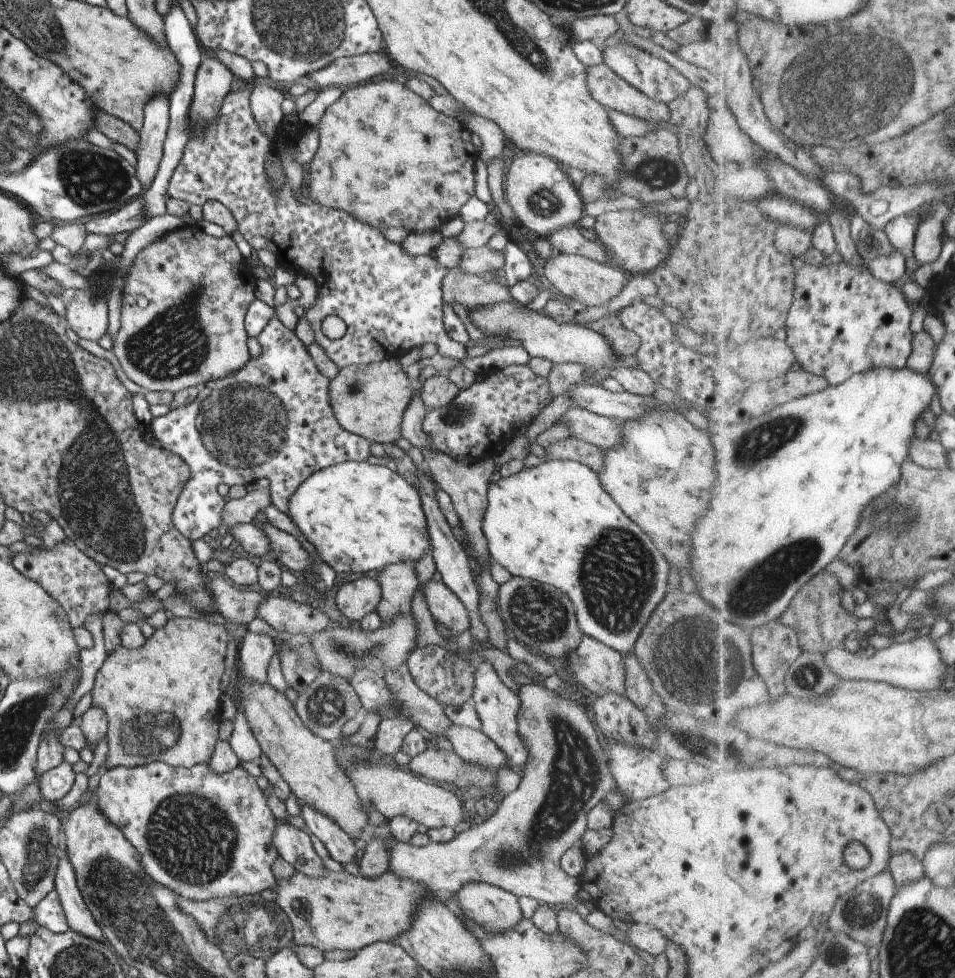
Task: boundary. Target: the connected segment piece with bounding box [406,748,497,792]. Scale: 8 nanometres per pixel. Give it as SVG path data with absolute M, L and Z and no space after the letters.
M443 748L425 749L422 753L410 758L407 770L417 776L435 782L448 782L449 785L462 791L467 785L475 785L483 792L491 792L495 788L497 772L485 770L480 766L465 763L455 752L447 752Z

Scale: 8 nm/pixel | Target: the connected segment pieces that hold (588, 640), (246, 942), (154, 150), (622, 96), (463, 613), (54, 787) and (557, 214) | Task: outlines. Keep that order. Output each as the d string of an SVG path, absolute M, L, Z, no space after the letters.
M582 635L569 656L568 672L578 684L593 694L617 693L624 696L626 674L622 655L593 638Z
M243 895L211 899L207 902L177 899L178 911L195 919L210 943L218 944L227 959L239 953L266 960L286 944L292 946L291 928L282 910L275 902L265 901L260 895Z
M163 93L151 95L142 108L138 148L133 151L136 156L133 168L142 186L151 184L157 172L167 127L168 96Z
M605 64L586 68L586 87L588 88L589 94L593 97L593 100L596 100L601 106L619 110L619 112L629 115L633 120L652 125L655 127L653 128L655 130L659 129L657 125L660 123L670 121L670 112L665 103L647 98L642 92L639 92L636 88L633 88L633 86L622 81L614 72L611 72L609 67Z
M431 579L423 586L422 591L433 620L443 624L456 636L469 628L470 618L467 609L441 580L437 582Z
M64 760L56 767L41 773L37 778L41 800L56 802L63 798L69 792L73 778L75 778L75 774L71 771L71 765Z
M529 151L509 162L504 172L504 200L511 207L519 228L530 235L547 238L558 228L578 222L583 215L583 202L562 165L548 156Z

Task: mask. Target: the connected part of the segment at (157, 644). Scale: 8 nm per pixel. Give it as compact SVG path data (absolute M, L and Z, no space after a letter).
M172 615L171 618L166 620L163 628L155 629L153 634L149 638L146 638L145 642L139 648L130 649L120 644L108 653L103 664L98 668L92 690L90 691L92 695L91 705L101 707L105 711L108 720L106 724L108 750L103 764L99 767L102 772L119 765L136 767L137 765L149 764L155 761L161 761L172 767L185 768L199 763L209 762L214 746L219 740L217 738L217 727L221 720L219 706L220 696L223 694L219 690L219 682L221 682L219 678L225 672L225 662L223 660L225 660L225 646L227 646L228 639L226 628L223 625L208 623L202 618L175 617Z

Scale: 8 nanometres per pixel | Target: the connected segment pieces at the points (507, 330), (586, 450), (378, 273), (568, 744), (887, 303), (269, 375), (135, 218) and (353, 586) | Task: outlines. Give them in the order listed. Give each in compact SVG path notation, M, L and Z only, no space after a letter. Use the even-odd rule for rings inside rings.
M496 302L486 305L475 305L468 311L471 324L478 328L485 336L499 336L519 340L519 344L527 351L530 357L541 357L557 363L577 363L585 367L597 369L606 366L611 369L619 368L618 356L613 352L611 343L602 334L593 329L578 325L574 322L562 323L549 318L539 311L531 311L524 304Z
M570 437L565 441L546 449L546 456L549 460L558 460L563 458L568 461L575 461L588 466L596 473L600 473L603 468L604 454L603 450L593 446L592 443Z
M239 88L238 90L233 90L233 92L228 92L225 95L225 98L222 100L221 106L218 108L218 116L210 123L206 123L205 125L196 125L193 129L191 129L191 134L189 134L189 138L187 139L184 152L181 155L179 162L176 164L176 167L173 169L171 176L169 177L168 185L166 188L166 198L185 201L189 205L197 204L199 206L202 206L205 201L219 201L231 211L231 214L235 219L239 234L243 236L245 242L249 244L250 248L253 248L253 250L256 251L258 251L260 248L269 250L269 252L272 252L275 255L278 264L277 266L281 266L281 268L290 268L291 270L295 271L296 274L300 273L312 278L316 284L315 303L311 309L307 310L306 312L304 311L302 317L305 317L310 322L310 327L314 332L314 342L316 342L324 350L329 360L331 360L331 362L333 362L333 364L335 364L339 369L341 367L349 367L353 365L361 366L364 364L377 362L383 360L385 357L393 357L394 359L397 359L399 356L405 354L405 352L411 350L412 348L418 348L421 346L421 344L427 344L427 342L435 344L435 346L437 346L438 354L441 356L456 359L465 357L467 348L461 343L453 341L451 338L449 338L449 336L447 336L447 333L445 333L445 328L443 328L441 313L442 278L446 272L449 272L449 270L455 268L458 264L460 254L463 252L462 248L460 247L461 244L459 240L454 237L442 238L441 243L427 255L411 257L408 254L401 252L401 244L398 245L386 242L382 236L383 232L381 232L378 228L373 228L364 222L354 219L349 213L346 213L345 211L329 208L329 206L325 206L317 202L310 202L305 199L302 199L302 201L299 202L299 200L295 198L295 194L293 194L292 190L289 188L289 185L286 184L285 178L284 185L274 193L271 190L268 180L266 179L266 174L264 171L264 158L269 154L275 155L280 160L280 163L283 164L284 159L280 158L280 154L285 149L289 149L291 154L294 156L294 159L301 166L305 163L309 164L318 147L318 130L316 129L316 126L301 126L299 124L299 128L293 129L291 126L290 130L287 131L282 126L281 122L280 130L276 135L276 138L268 137L265 133L260 131L260 128L257 126L257 123L251 114L250 106L248 103L249 95L250 91L245 88ZM329 314L333 314L341 318L346 326L345 334L343 334L343 336L341 336L341 338L337 339L336 341L330 341L321 333L321 320L323 320L323 318Z
M533 681L529 684L519 685L517 696L520 703L516 714L516 731L521 742L524 744L524 747L528 750L527 758L525 759L522 771L520 772L517 788L510 793L507 793L501 800L496 812L489 819L480 824L471 825L467 830L455 835L449 842L436 843L429 841L425 846L414 847L407 842L401 842L394 838L393 841L390 841L390 864L388 865L387 871L393 871L394 875L401 877L402 879L411 879L412 883L419 883L424 889L431 892L443 888L443 890L447 890L447 892L451 892L453 895L465 883L485 883L510 892L517 898L519 896L534 898L538 903L545 903L555 909L562 906L572 906L576 888L573 878L561 870L561 855L569 847L578 844L581 835L586 829L586 812L589 812L593 806L601 801L607 792L617 792L616 784L614 783L614 778L610 775L606 754L599 745L599 740L597 740L597 734L595 734L593 724L589 721L583 707L577 705L575 701L563 698L560 693L551 691L538 682L535 684Z
M845 260L823 266L804 266L796 278L796 298L785 326L787 344L805 371L825 377L831 385L849 380L853 375L880 368L900 369L908 366L912 355L913 304L901 289L877 278L868 264L852 265Z
M273 315L256 339L261 347L261 354L257 358L250 358L237 372L199 386L198 395L188 405L170 408L167 414L150 420L149 430L161 449L177 455L190 472L172 508L172 523L181 536L190 541L203 538L212 528L223 527L221 509L224 502L215 490L218 484L230 487L267 478L270 503L287 515L288 498L314 471L343 461L366 461L371 455L369 441L346 432L337 422L327 392L330 380L317 370L305 345L294 331L286 328Z
M138 199L132 200L117 210L94 215L84 220L84 227L87 233L119 234L119 232L131 232L143 223L144 216L138 207Z
M367 577L345 582L334 594L339 612L352 624L358 624L365 614L375 611L380 598L380 584Z

